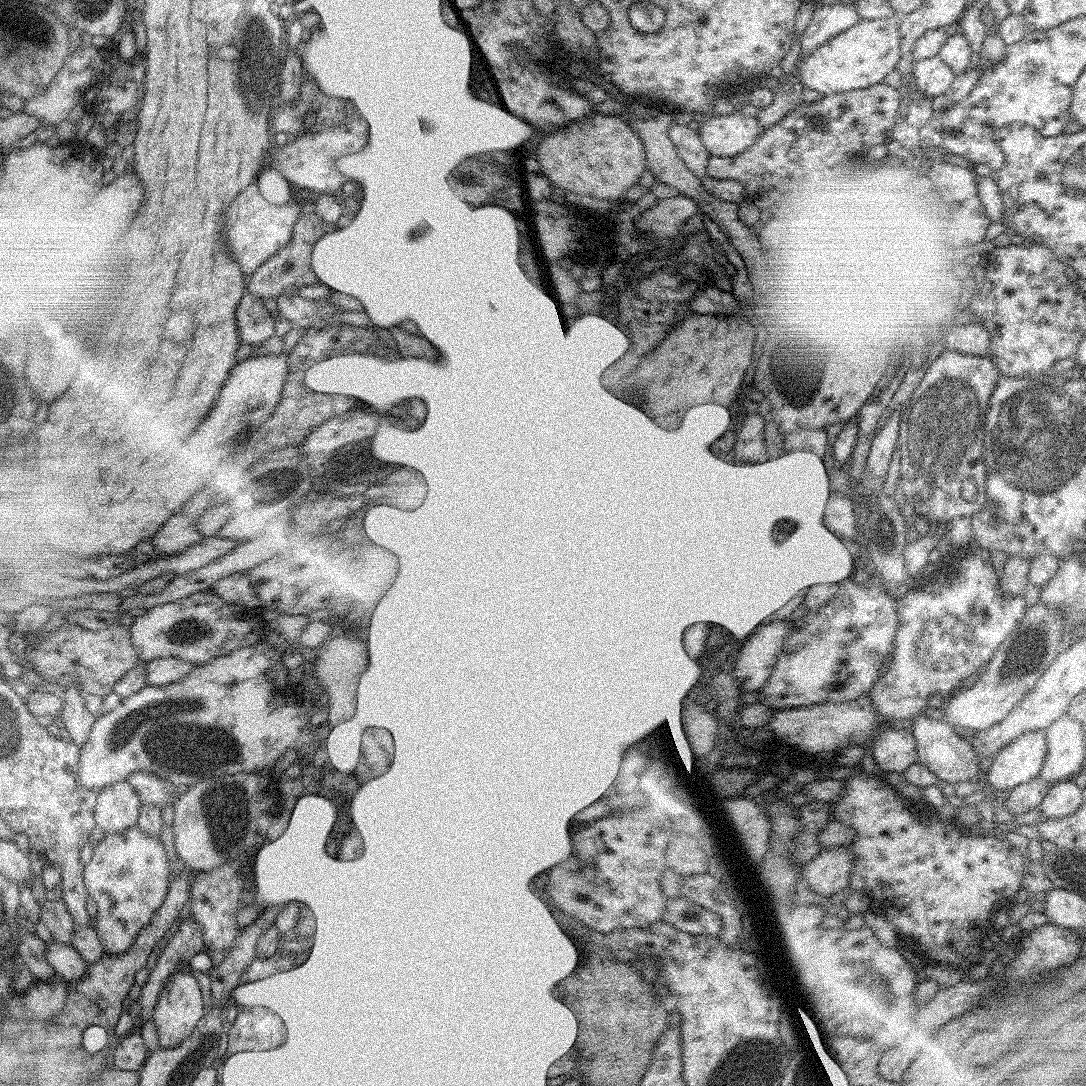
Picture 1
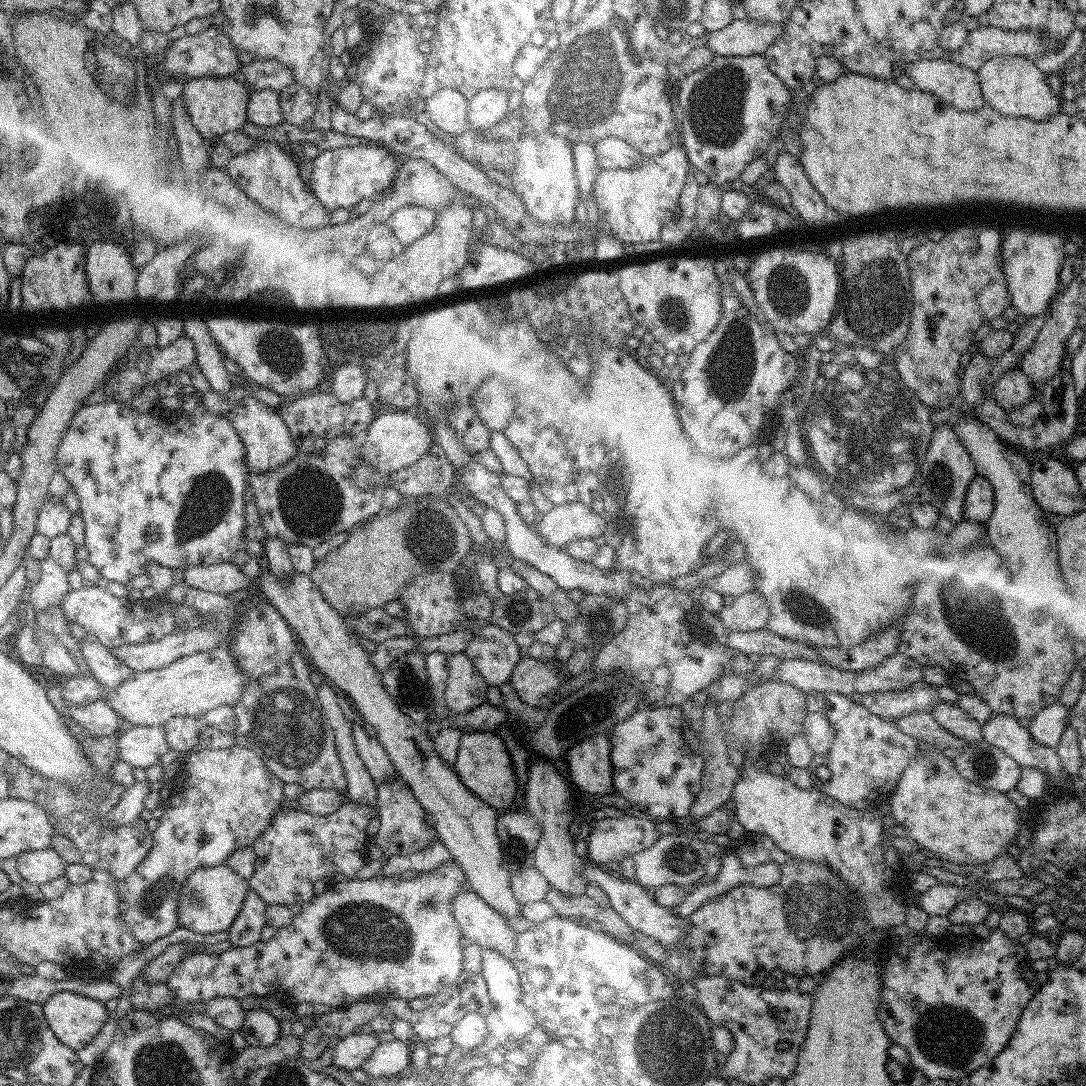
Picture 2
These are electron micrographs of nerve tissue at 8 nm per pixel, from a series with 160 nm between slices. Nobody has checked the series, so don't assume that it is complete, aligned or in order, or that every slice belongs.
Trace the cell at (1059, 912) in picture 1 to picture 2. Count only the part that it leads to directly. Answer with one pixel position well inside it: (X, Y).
(388, 1058)

